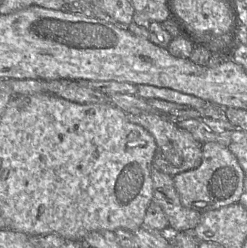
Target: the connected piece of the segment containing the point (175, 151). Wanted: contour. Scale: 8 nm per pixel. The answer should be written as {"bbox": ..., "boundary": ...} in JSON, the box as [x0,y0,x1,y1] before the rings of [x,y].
{"bbox":[126,111,202,176],"boundary":[[[156,111],[133,114],[126,113],[129,122],[138,124],[146,129],[155,139],[156,150],[152,166],[158,171],[175,176],[181,172],[197,168],[202,161],[202,144],[188,131],[180,128],[176,120]]]}

